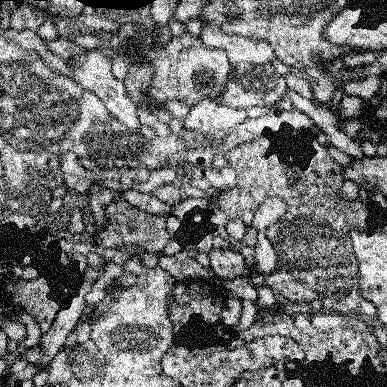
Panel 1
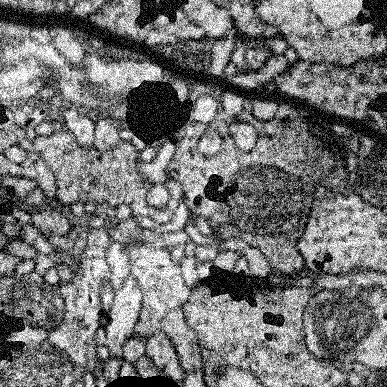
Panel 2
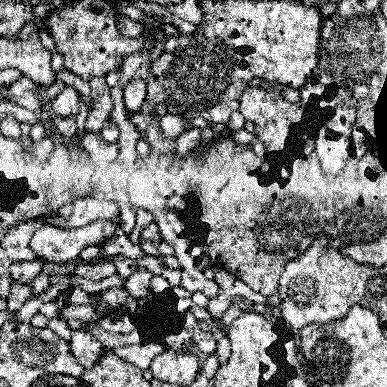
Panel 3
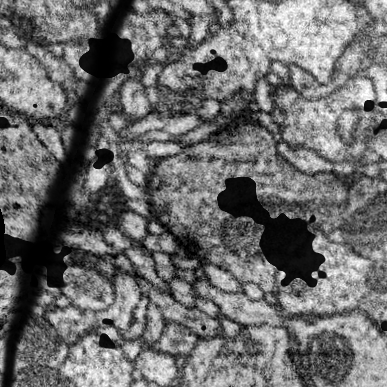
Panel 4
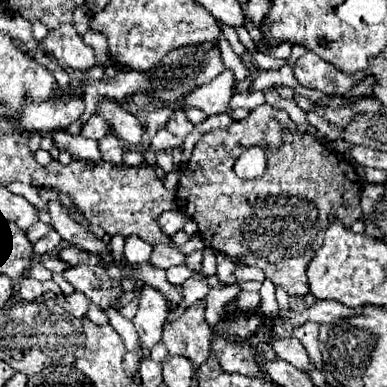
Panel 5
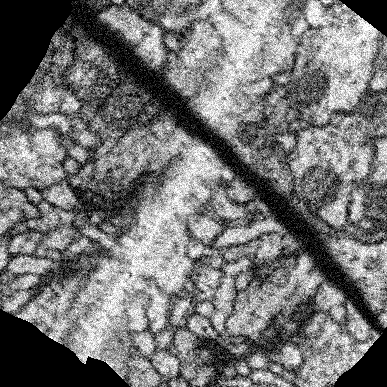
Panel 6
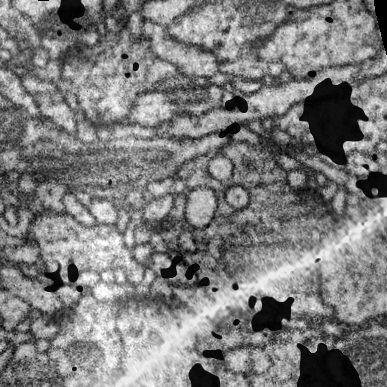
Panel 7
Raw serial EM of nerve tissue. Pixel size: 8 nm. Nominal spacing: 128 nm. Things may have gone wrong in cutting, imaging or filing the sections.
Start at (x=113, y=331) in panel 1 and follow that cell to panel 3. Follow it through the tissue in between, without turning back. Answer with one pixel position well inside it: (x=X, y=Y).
(x=114, y=386)

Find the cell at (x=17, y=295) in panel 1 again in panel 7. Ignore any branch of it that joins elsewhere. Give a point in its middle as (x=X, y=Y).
(x=14, y=311)

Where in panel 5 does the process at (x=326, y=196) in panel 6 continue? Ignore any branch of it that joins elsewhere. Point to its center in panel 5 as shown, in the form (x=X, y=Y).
(x=353, y=270)

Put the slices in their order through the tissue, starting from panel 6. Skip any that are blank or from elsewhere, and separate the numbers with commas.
6, 3, 4, 5, 2, 7, 1

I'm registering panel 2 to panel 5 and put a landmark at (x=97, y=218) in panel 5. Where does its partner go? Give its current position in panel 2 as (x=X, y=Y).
(x=80, y=190)

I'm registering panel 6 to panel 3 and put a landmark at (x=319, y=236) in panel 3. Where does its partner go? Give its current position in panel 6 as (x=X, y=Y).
(x=294, y=126)

